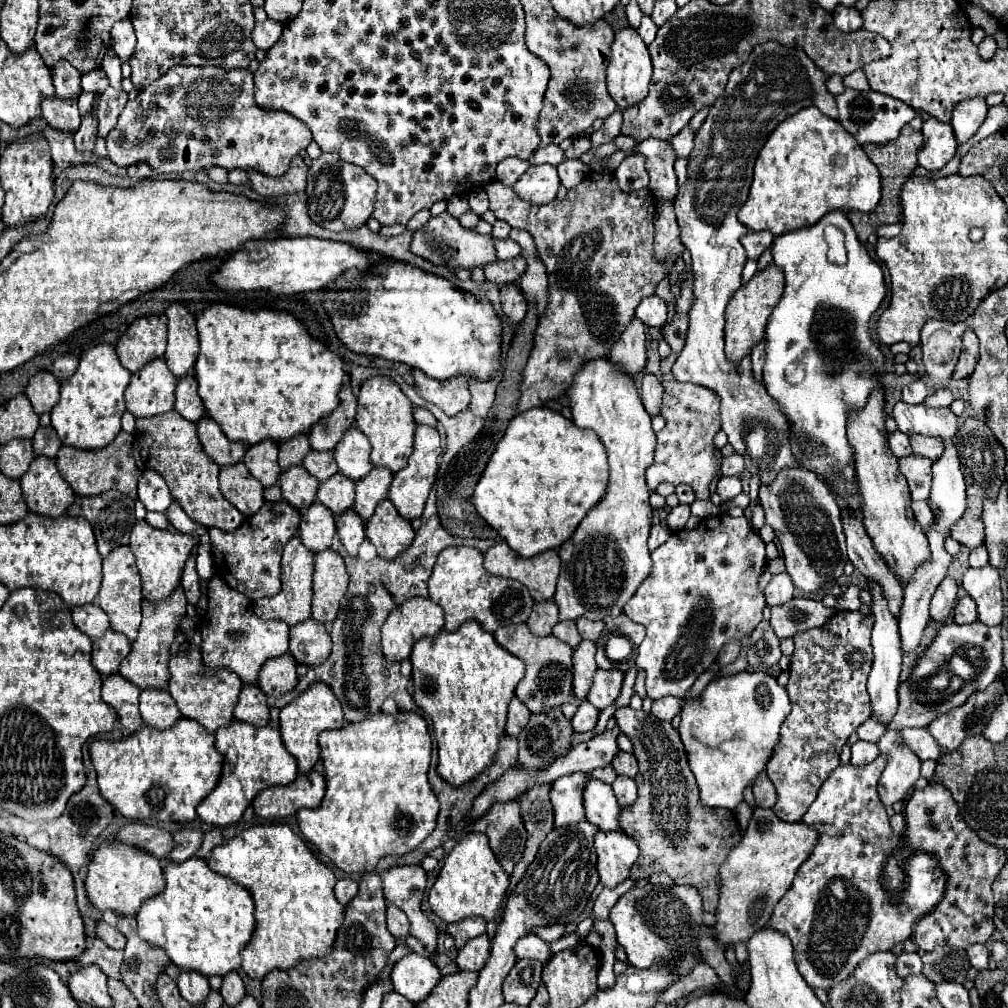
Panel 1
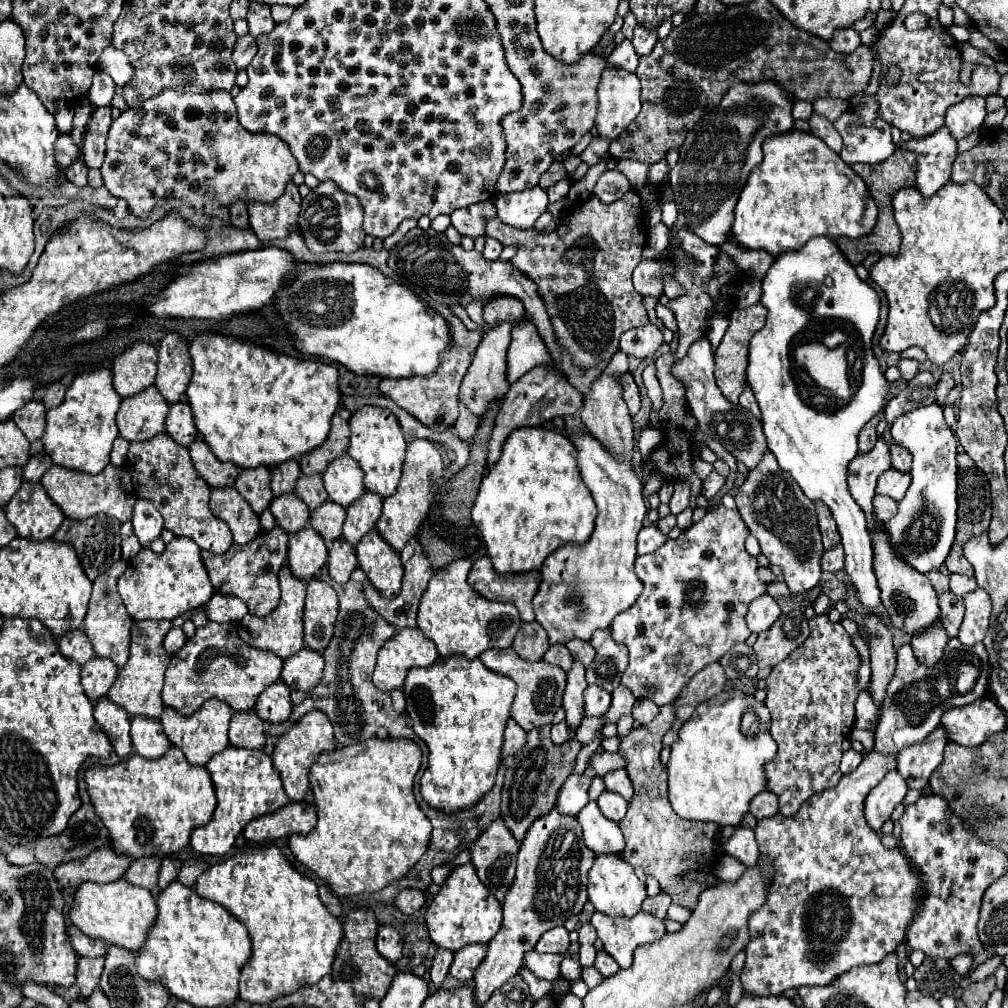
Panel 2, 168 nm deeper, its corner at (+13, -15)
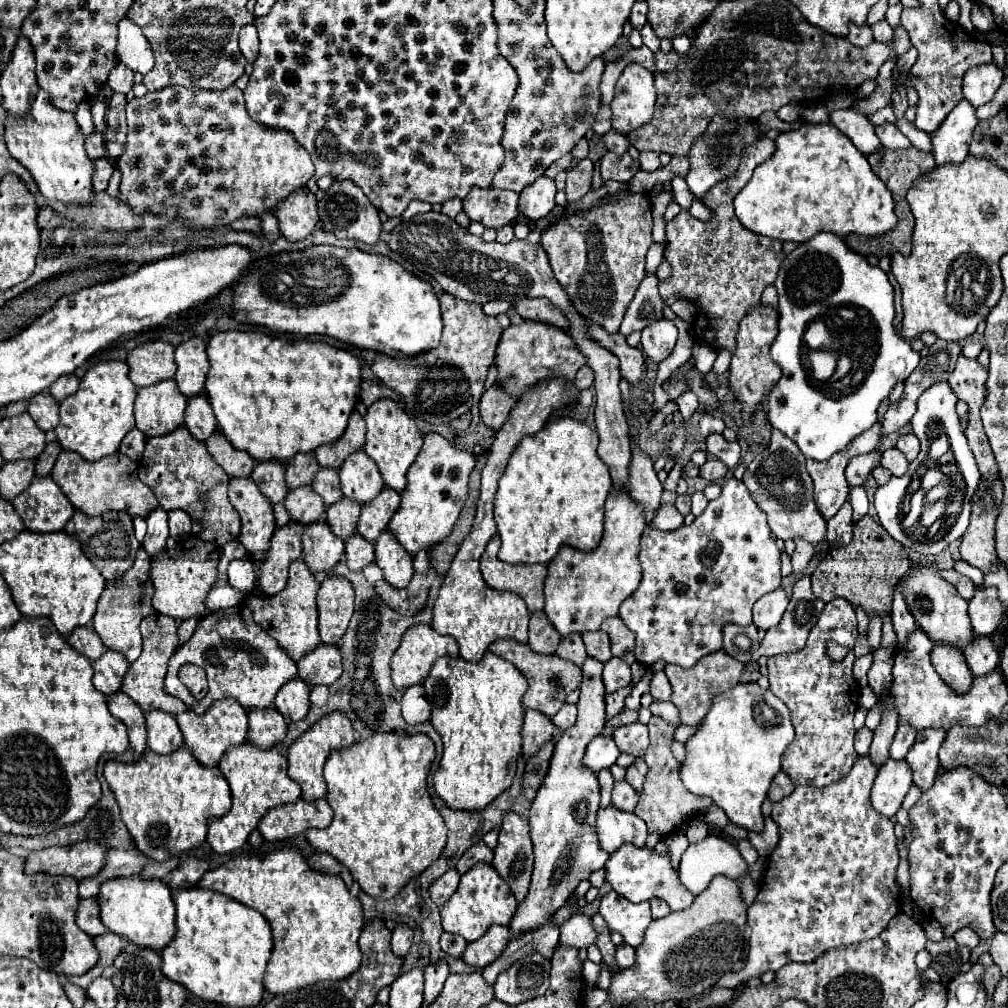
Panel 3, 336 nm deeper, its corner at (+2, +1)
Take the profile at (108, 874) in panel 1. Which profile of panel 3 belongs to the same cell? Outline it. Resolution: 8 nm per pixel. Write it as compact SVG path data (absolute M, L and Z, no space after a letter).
M140 876L110 878L102 882L96 900L100 906L100 916L104 926L118 936L126 936L130 942L138 946L162 950L176 932L172 892L162 880L140 878Z

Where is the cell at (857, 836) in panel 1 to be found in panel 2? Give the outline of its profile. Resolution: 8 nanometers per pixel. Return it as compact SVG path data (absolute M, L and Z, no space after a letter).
M871 752L867 758L863 758L859 768L855 772L851 772L851 774L845 774L835 788L829 788L829 790L805 800L805 804L801 804L801 810L795 816L777 814L773 818L763 818L763 820L757 822L755 836L757 836L757 844L759 844L759 852L761 852L759 866L761 866L761 872L769 878L771 884L769 884L769 894L767 894L765 904L749 916L749 942L745 946L746 961L741 972L743 994L749 994L749 996L775 994L777 996L777 994L781 994L781 992L785 992L789 988L797 988L797 986L825 986L825 984L831 984L831 980L835 980L837 976L841 976L843 972L847 972L853 966L881 962L905 938L905 930L909 926L909 920L915 916L915 912L917 912L915 908L921 904L921 880L919 880L917 872L913 870L913 866L909 864L909 860L901 854L899 848L887 850L881 844L881 838L877 836L875 830L869 828L869 824L867 824L867 820L863 816L865 796L893 768L897 768L897 758L895 756L881 756L879 752Z

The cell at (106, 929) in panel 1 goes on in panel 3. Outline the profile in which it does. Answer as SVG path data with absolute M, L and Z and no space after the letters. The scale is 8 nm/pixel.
M94 898L80 900L78 912L76 912L76 924L78 924L90 938L96 938L96 936L100 936L100 934L106 932L106 926L104 926L102 920L100 920L100 910L98 910L98 904L96 904Z

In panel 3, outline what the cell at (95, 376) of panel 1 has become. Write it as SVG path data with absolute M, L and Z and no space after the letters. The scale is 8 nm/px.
M118 360L98 362L80 380L78 392L60 402L60 422L54 428L56 440L64 450L78 452L82 458L94 462L114 454L120 448L122 438L134 428L132 404L136 398L136 386L128 378L128 364Z

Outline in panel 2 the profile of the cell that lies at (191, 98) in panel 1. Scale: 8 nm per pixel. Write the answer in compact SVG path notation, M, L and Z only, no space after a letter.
M171 90L161 92L161 96L153 96L153 100L147 100L141 108L125 110L117 120L113 120L107 138L105 162L101 166L105 188L115 198L123 198L129 210L139 218L147 218L153 212L155 202L167 196L193 208L203 208L207 202L229 208L237 200L271 204L281 196L281 192L285 192L287 182L291 182L297 170L297 160L293 160L293 154L285 148L283 140L277 140L277 136L245 132L245 128L237 124L235 102L229 92L181 96Z

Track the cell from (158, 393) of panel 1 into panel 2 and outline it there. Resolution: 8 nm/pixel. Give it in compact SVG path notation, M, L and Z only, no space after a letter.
M155 386L147 390L123 398L121 408L117 412L117 426L119 434L127 442L143 442L161 432L165 432L165 418L169 412L169 404L157 392Z

